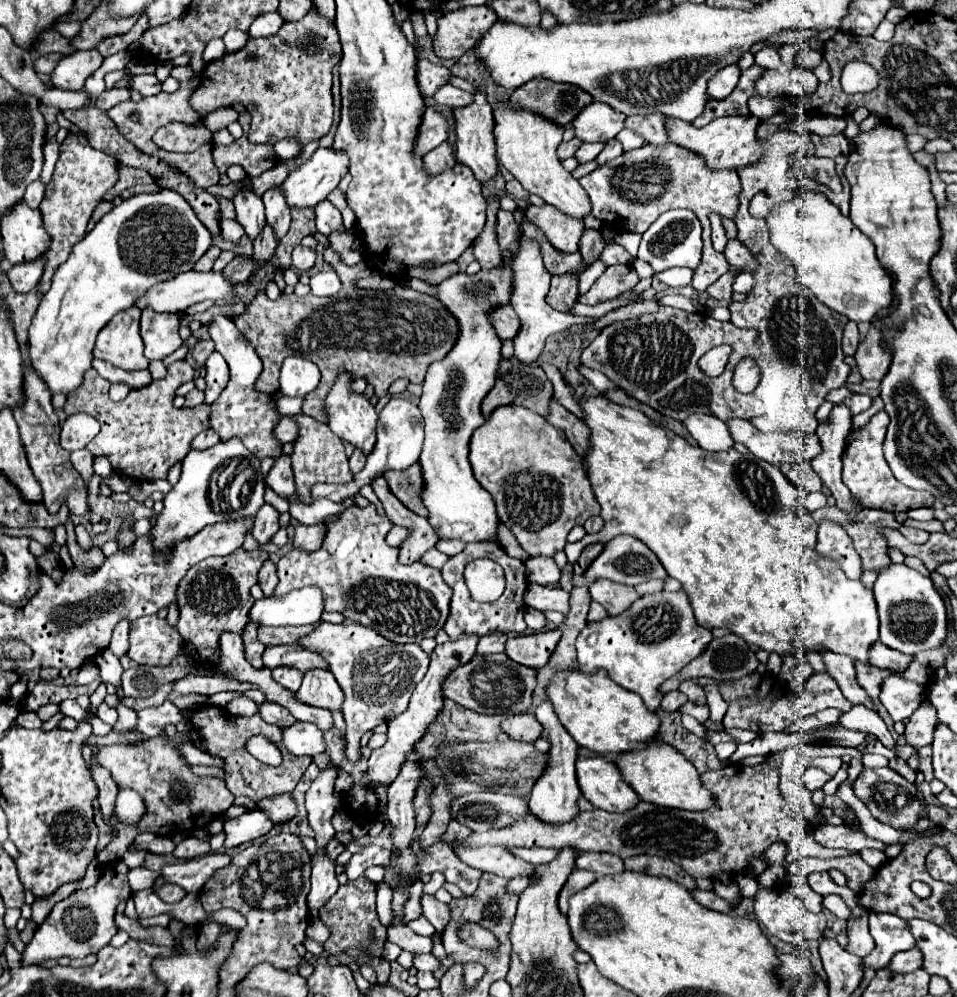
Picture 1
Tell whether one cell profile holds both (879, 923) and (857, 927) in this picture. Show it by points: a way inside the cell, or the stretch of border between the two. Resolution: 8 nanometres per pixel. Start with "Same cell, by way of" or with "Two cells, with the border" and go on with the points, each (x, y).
Two cells, with the border (863, 957), (869, 956), (872, 953), (872, 950), (875, 948), (874, 939), (872, 938), (871, 931), (869, 931), (869, 913)

